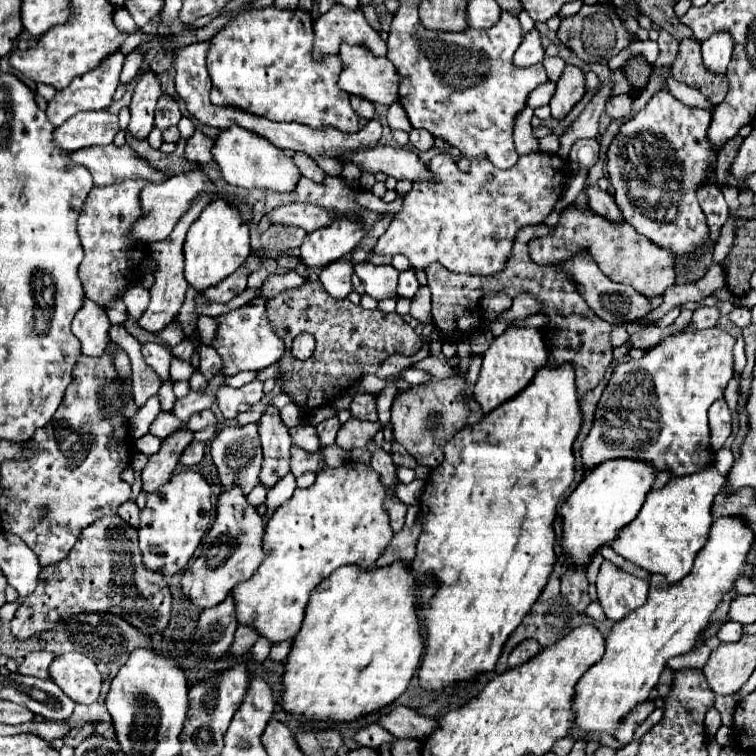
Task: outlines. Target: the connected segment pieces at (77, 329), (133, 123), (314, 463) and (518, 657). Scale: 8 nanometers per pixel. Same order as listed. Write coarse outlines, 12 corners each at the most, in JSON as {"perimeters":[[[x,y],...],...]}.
{"perimeters":[[[85,297],[71,331],[85,355],[97,357],[109,345],[105,309]],[[137,75],[129,131],[143,139],[153,127],[159,75]],[[293,443],[289,467],[295,477],[321,471],[321,455],[307,453]],[[537,639],[521,641],[509,653],[509,667],[525,663],[539,653]]]}

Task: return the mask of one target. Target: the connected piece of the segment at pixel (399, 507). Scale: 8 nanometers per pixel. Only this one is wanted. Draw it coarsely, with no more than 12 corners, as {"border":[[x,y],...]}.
{"border":[[389,499],[389,513],[393,531],[405,525],[405,505],[399,499]]}

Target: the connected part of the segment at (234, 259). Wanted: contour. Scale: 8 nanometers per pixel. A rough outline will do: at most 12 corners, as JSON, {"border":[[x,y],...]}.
{"border":[[215,199],[183,245],[187,283],[217,285],[251,253],[233,203]]}

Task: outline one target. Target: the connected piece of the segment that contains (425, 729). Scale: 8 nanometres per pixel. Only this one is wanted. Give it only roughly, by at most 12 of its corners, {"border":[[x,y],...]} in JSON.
{"border":[[395,707],[377,723],[395,737],[425,741],[439,725],[409,707]]}

